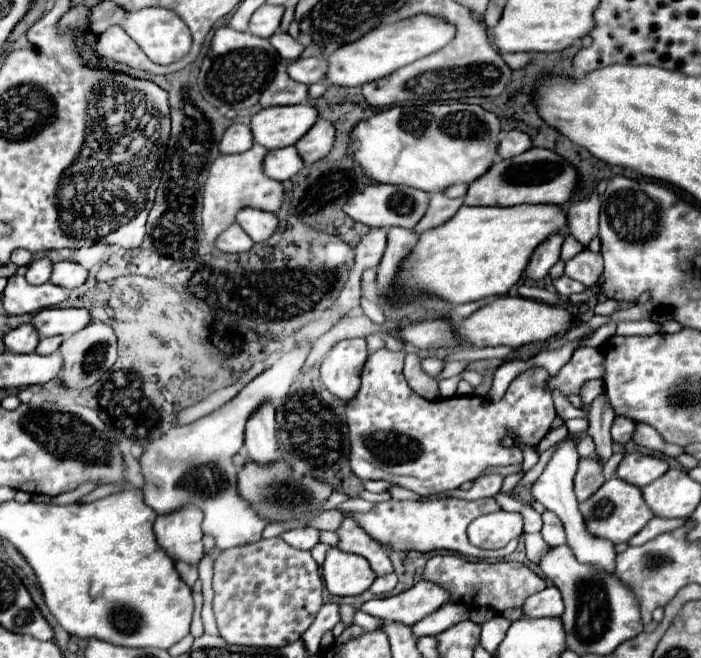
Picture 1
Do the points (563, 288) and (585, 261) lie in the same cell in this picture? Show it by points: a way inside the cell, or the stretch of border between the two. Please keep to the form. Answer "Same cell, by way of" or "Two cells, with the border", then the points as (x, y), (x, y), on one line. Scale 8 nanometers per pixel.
Two cells, with the border (564, 274), (567, 275), (567, 277), (574, 279), (575, 281), (580, 281), (586, 288)

